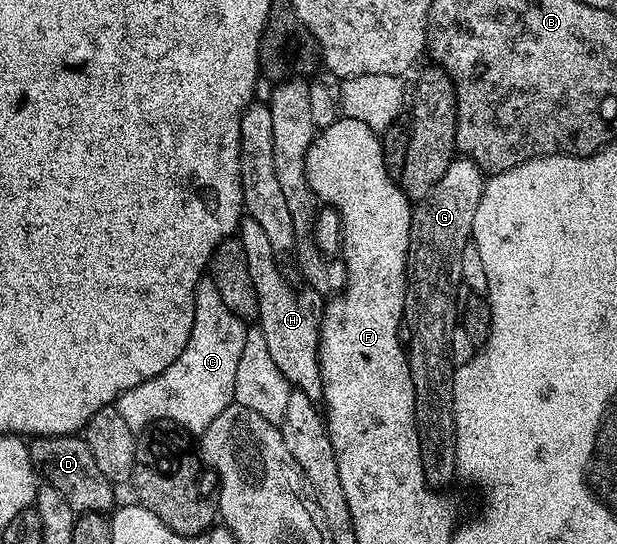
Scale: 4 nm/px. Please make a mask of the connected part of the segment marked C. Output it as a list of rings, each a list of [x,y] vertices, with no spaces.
[[[210,279],[200,281],[195,289],[193,331],[189,343],[185,343],[185,351],[161,375],[119,396],[114,406],[121,411],[121,419],[137,435],[157,421],[173,421],[192,435],[203,434],[209,423],[235,400],[237,363],[245,348],[247,331],[244,318],[225,307],[225,299],[221,299],[215,284]]]

